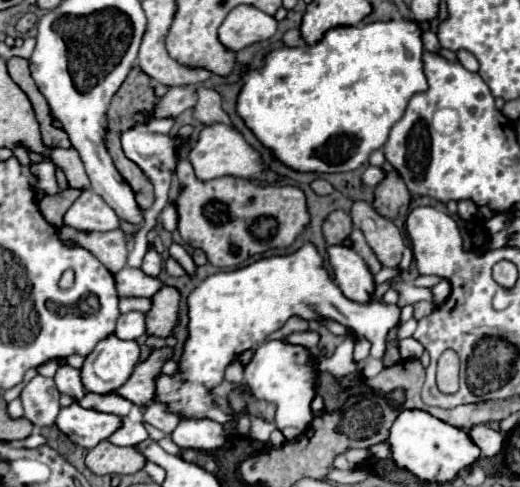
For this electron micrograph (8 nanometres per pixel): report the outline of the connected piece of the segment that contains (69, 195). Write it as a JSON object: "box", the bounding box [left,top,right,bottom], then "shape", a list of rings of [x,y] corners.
{"box":[38,189,82,229],"shape":[[[64,189],[56,195],[44,195],[38,203],[38,207],[42,209],[42,217],[46,217],[46,221],[50,225],[60,229],[62,227],[62,215],[78,199],[80,193],[82,193],[80,189]]]}

